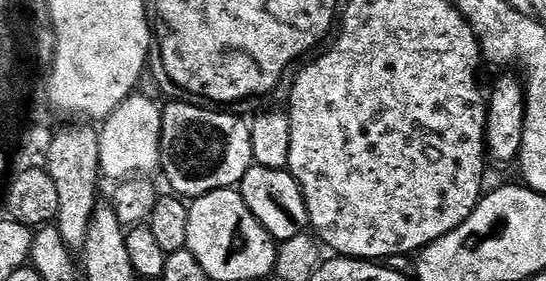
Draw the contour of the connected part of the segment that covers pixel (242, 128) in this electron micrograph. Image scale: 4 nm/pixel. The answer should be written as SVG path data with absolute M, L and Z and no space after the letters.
M193 101L180 102L171 104L169 108L166 106L162 110L161 162L159 171L160 174L165 174L165 179L169 182L168 190L178 197L184 197L186 200L192 201L212 191L227 189L228 187L236 188L240 184L242 177L247 173L247 169L254 166L253 154L251 153L251 133L249 132L250 124L248 122L244 123L239 116L233 115L237 113L230 113L225 109L210 109Z

